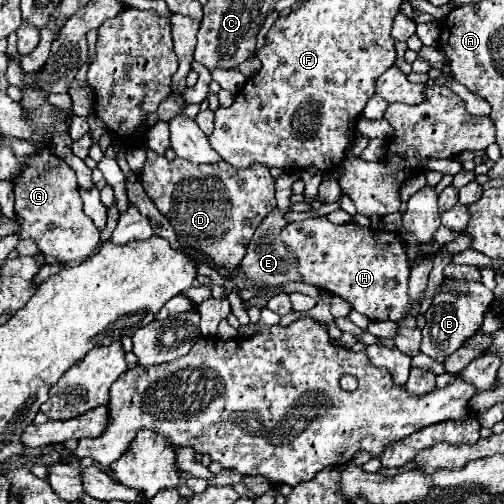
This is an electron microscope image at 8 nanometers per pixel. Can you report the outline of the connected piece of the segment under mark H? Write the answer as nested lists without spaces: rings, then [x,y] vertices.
[[[310,217],[288,223],[280,237],[288,243],[288,251],[296,255],[300,277],[306,283],[346,299],[352,309],[370,321],[400,321],[406,317],[410,263],[404,243],[396,233],[384,229],[372,231],[354,223],[334,225],[326,217]]]

